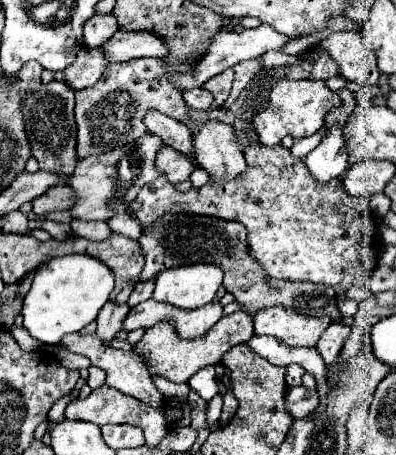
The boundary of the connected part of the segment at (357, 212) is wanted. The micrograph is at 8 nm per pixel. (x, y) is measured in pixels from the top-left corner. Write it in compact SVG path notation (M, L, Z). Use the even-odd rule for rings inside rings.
M249 138L245 150L247 170L229 182L217 182L209 178L203 188L191 188L187 192L179 192L167 176L159 176L153 184L147 184L129 212L141 220L141 228L153 224L165 212L187 212L187 214L205 214L217 216L223 220L243 222L249 230L249 248L255 260L263 264L269 276L273 278L291 278L313 284L327 284L335 290L349 290L363 272L363 262L373 260L371 252L371 234L373 234L373 212L369 208L369 198L355 198L343 192L341 178L329 180L327 184L319 184L315 176L311 176L309 168L303 160L295 158L285 146L265 146L257 138Z

